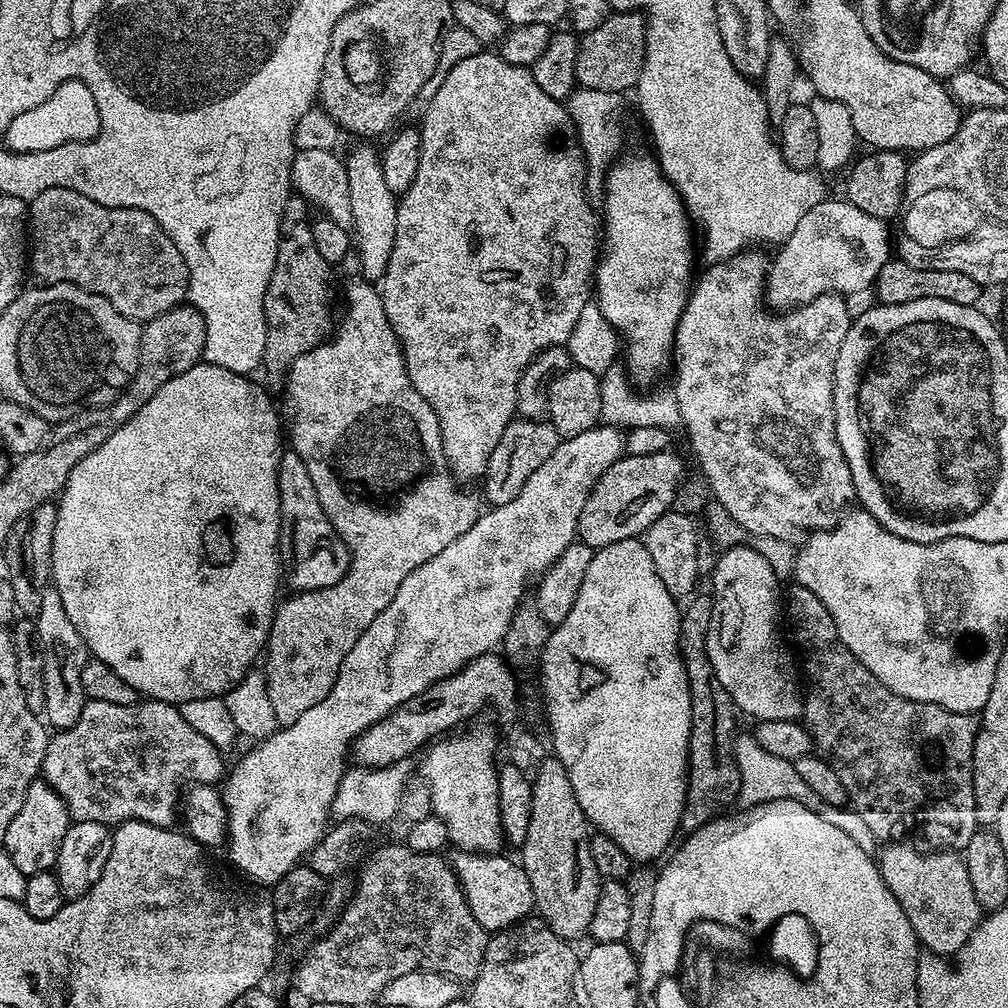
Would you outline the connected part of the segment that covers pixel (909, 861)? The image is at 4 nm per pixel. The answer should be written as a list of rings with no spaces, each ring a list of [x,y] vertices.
[[[888,842],[879,849],[878,863],[886,886],[892,891],[894,898],[898,898],[898,906],[902,906],[906,918],[910,918],[910,926],[917,940],[927,951],[936,956],[953,956],[959,948],[966,946],[981,922],[982,909],[978,898],[974,898],[970,874],[963,859],[955,851],[921,850],[908,842]]]

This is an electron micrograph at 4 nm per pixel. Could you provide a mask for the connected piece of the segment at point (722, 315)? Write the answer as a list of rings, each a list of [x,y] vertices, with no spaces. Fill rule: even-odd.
[[[745,250],[740,252],[737,256],[731,256],[729,260],[723,260],[717,264],[711,264],[705,267],[705,272],[699,273],[698,279],[693,283],[689,293],[686,306],[682,310],[682,318],[678,322],[678,330],[676,331],[676,343],[674,345],[674,368],[676,364],[676,393],[674,399],[676,408],[680,411],[680,422],[683,431],[688,431],[688,444],[692,447],[692,452],[696,455],[696,460],[700,463],[700,468],[704,471],[703,479],[706,481],[707,487],[710,489],[711,495],[715,503],[726,510],[726,514],[730,516],[738,524],[738,526],[745,529],[748,534],[753,537],[762,535],[773,535],[774,538],[789,539],[794,537],[795,532],[804,532],[803,534],[811,533],[813,530],[823,530],[825,528],[832,528],[841,518],[842,513],[849,507],[848,503],[853,503],[854,493],[852,491],[852,475],[850,474],[850,466],[846,462],[846,458],[842,454],[842,446],[836,437],[836,419],[834,418],[834,370],[836,369],[836,359],[838,358],[838,350],[842,350],[842,342],[846,342],[846,334],[850,330],[853,322],[853,316],[848,312],[848,302],[843,295],[831,292],[830,294],[822,294],[816,296],[810,302],[806,302],[801,308],[790,308],[781,311],[779,314],[773,314],[766,307],[764,298],[764,286],[768,283],[768,269],[770,267],[769,257],[763,256],[763,251],[760,250]]]

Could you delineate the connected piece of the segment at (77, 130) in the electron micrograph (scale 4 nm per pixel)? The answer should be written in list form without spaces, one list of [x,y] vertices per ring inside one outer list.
[[[67,80],[46,98],[46,102],[18,114],[14,122],[2,137],[2,144],[9,152],[41,152],[54,150],[67,144],[81,144],[94,140],[100,132],[100,115],[98,102],[94,102],[94,94],[90,94],[90,86],[81,80]]]

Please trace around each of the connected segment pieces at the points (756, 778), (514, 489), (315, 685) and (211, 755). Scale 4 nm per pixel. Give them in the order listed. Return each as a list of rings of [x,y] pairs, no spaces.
[[[748,734],[748,736],[737,735],[735,753],[738,774],[740,775],[738,804],[741,809],[753,808],[759,804],[774,802],[775,800],[793,800],[810,810],[814,810],[814,814],[826,818],[826,822],[838,826],[838,830],[850,834],[850,838],[861,850],[866,850],[869,854],[877,851],[878,841],[874,830],[870,830],[870,826],[862,819],[862,814],[858,814],[850,806],[827,804],[825,800],[818,798],[818,794],[814,794],[814,790],[810,790],[810,786],[806,786],[806,782],[802,782],[802,778],[798,778],[798,770],[793,761],[786,758],[774,758],[774,754],[766,754],[766,750],[762,750],[762,746],[752,734]]]
[[[513,418],[502,430],[502,438],[498,438],[498,446],[490,454],[490,462],[486,466],[482,477],[484,484],[484,496],[489,505],[505,504],[510,502],[526,486],[530,474],[554,454],[554,450],[560,445],[561,438],[554,430],[554,426],[547,419],[523,419]]]
[[[357,278],[344,292],[344,308],[348,313],[341,318],[340,325],[338,325],[339,320],[335,325],[337,340],[330,341],[331,339],[329,339],[327,342],[317,343],[309,352],[303,352],[297,360],[291,361],[286,379],[283,381],[285,384],[282,420],[286,425],[287,439],[288,436],[292,439],[291,451],[296,452],[298,458],[302,458],[302,462],[306,462],[306,471],[309,472],[310,479],[314,481],[314,490],[318,490],[318,502],[322,502],[322,510],[326,514],[326,518],[334,526],[334,530],[342,538],[342,542],[354,559],[348,563],[348,572],[334,586],[313,592],[297,592],[289,595],[289,600],[281,599],[276,605],[276,613],[272,619],[272,629],[266,645],[268,665],[263,665],[262,671],[268,678],[270,702],[274,705],[274,718],[277,725],[280,726],[298,722],[298,718],[302,718],[302,714],[306,714],[306,710],[310,710],[310,706],[318,706],[318,702],[322,702],[322,698],[326,698],[330,694],[330,690],[338,678],[338,670],[342,666],[346,654],[350,654],[354,642],[358,642],[358,638],[362,638],[366,626],[370,626],[370,622],[374,622],[374,618],[378,618],[378,614],[382,614],[382,610],[386,610],[386,606],[390,606],[391,596],[398,594],[398,583],[390,583],[389,588],[384,585],[384,563],[387,562],[388,556],[394,555],[395,552],[400,556],[408,556],[407,570],[418,570],[418,566],[422,566],[422,562],[430,562],[430,558],[434,558],[434,554],[442,554],[442,550],[446,550],[446,546],[450,546],[450,542],[454,542],[454,538],[462,538],[462,534],[466,534],[466,530],[470,530],[470,526],[474,526],[474,522],[482,511],[481,505],[476,505],[475,498],[460,489],[463,487],[452,475],[452,471],[448,469],[446,454],[442,450],[442,430],[438,426],[438,414],[434,414],[430,402],[426,402],[426,398],[422,398],[422,394],[418,394],[418,390],[414,390],[414,386],[406,374],[404,355],[398,338],[386,318],[386,310],[382,306],[379,291],[369,281]]]
[[[144,698],[130,706],[114,706],[114,702],[88,700],[87,703],[85,703],[82,714],[78,714],[78,722],[74,722],[74,726],[70,726],[69,728],[59,729],[59,731],[49,739],[48,745],[46,746],[46,754],[44,755],[42,779],[60,795],[69,817],[75,822],[98,822],[99,824],[115,826],[125,824],[131,820],[141,820],[150,826],[172,828],[173,825],[175,825],[175,820],[177,823],[178,805],[181,803],[182,793],[185,789],[194,784],[215,785],[217,781],[225,775],[226,764],[224,768],[224,760],[220,756],[223,756],[221,749],[216,748],[214,742],[210,742],[208,738],[202,738],[202,734],[198,734],[198,730],[194,730],[190,726],[190,722],[186,722],[186,718],[182,718],[179,707],[175,704],[167,704],[165,700],[150,700]]]

